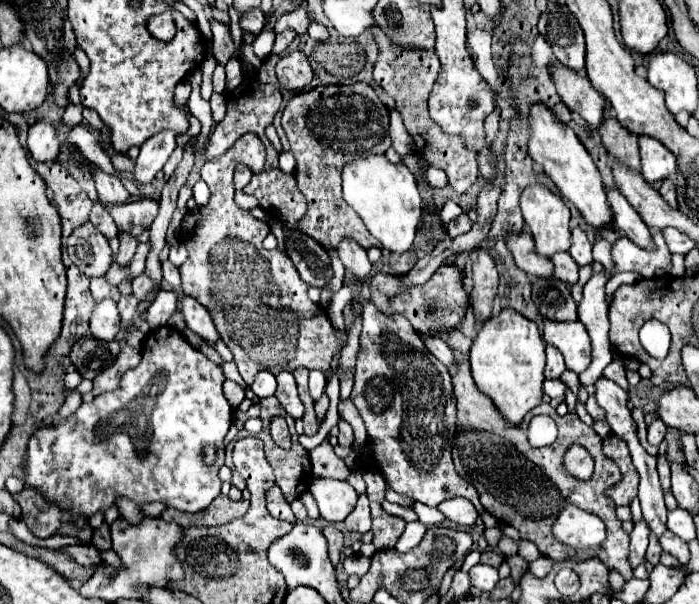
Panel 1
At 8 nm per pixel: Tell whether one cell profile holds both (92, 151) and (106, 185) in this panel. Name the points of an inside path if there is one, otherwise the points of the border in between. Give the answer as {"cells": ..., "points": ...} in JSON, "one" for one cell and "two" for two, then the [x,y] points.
{"cells":"two","points":[[91,165],[100,166],[105,172],[108,172],[109,174],[112,174],[113,176],[116,176],[118,179],[120,179]]}

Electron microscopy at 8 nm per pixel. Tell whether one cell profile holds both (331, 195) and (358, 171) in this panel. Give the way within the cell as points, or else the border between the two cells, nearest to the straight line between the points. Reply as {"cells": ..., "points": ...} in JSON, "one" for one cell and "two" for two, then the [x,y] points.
{"cells":"two","points":[[371,233],[367,230],[361,217],[343,198],[342,173],[344,167],[348,163],[352,163],[352,161],[372,155],[385,155]]}

